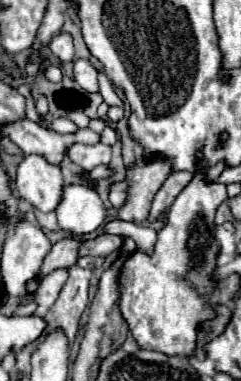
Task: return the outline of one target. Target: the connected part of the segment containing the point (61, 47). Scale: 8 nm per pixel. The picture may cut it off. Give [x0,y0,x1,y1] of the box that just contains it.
[50,32,74,62]

